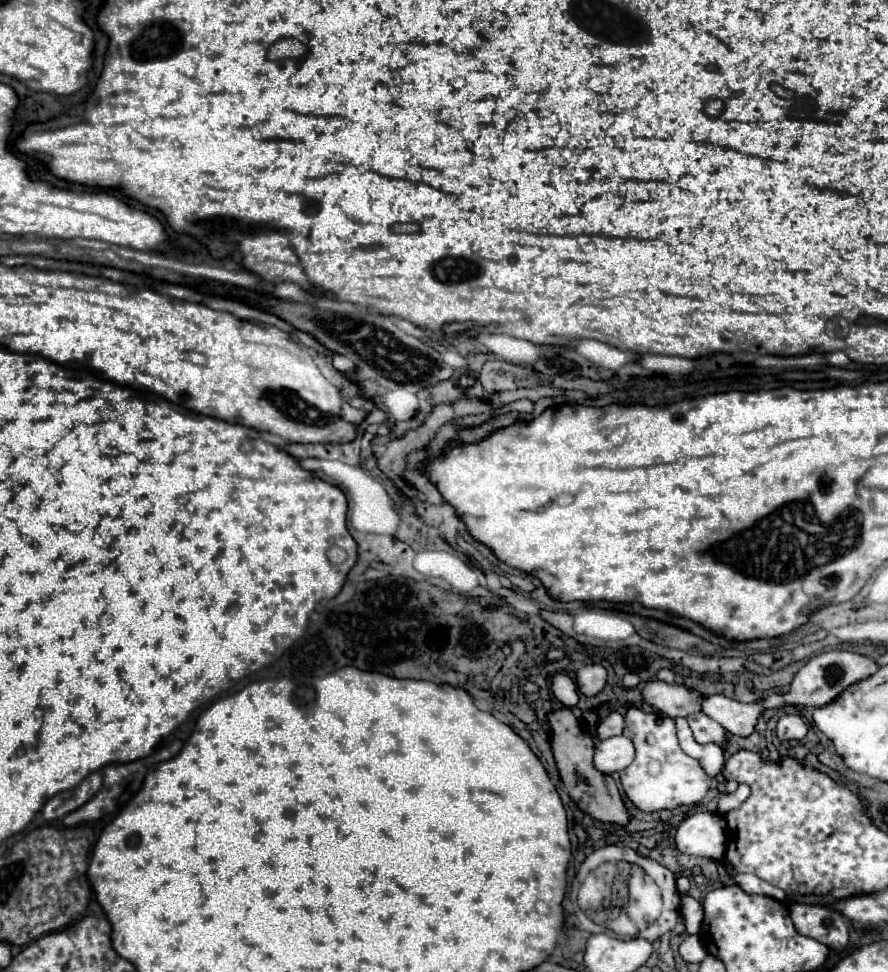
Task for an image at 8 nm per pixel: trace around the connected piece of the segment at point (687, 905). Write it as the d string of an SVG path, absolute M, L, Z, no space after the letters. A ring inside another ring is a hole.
M682 894L682 918L688 934L698 934L702 924L702 904L688 894Z

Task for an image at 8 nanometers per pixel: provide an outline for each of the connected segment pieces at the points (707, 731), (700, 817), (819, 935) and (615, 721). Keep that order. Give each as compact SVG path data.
M694 712L688 716L688 724L694 732L694 738L698 744L718 744L718 746L726 746L728 738L726 738L726 730L714 722L712 718L708 718L704 712Z
M696 812L688 816L676 830L676 850L682 854L696 854L724 860L726 852L726 822L718 814Z
M794 904L794 906L790 906L790 918L794 918L794 928L798 930L798 934L806 934L808 938L822 942L828 948L838 950L848 944L848 924L846 924L844 916L832 908L818 906L818 904Z
M610 712L606 720L602 720L598 724L598 738L604 740L604 738L610 738L610 736L618 736L622 734L622 728L624 728L624 716L620 712Z

